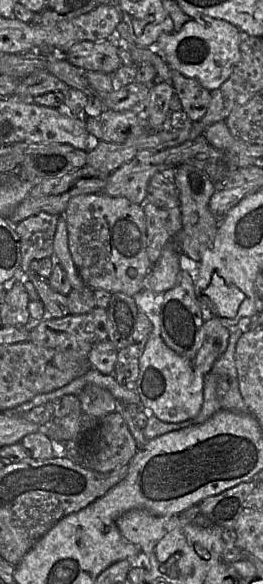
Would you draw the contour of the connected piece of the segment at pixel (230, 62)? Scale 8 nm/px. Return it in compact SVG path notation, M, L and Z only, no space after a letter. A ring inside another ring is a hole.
M209 16L193 17L176 33L163 33L150 49L157 51L169 66L199 82L205 89L219 88L241 60L240 29L232 23Z

